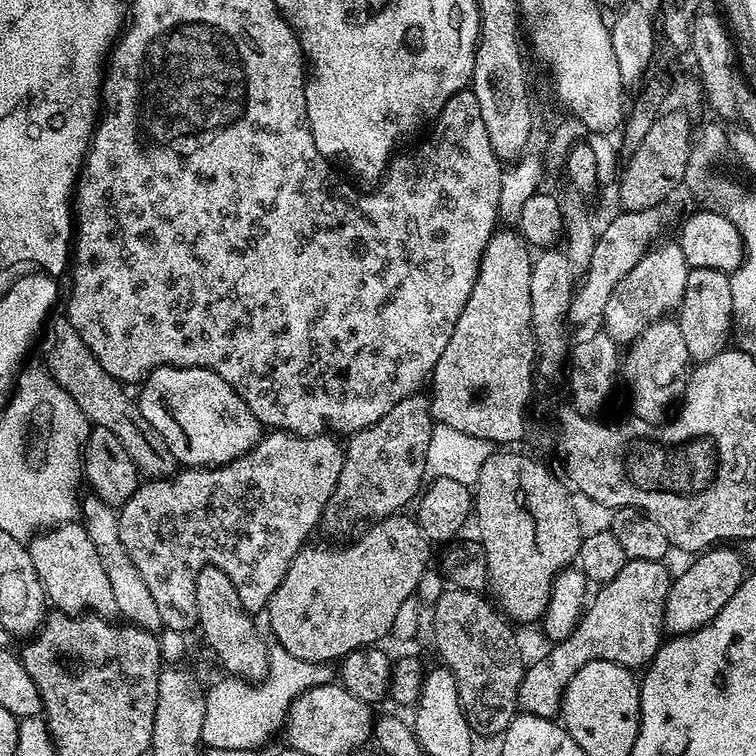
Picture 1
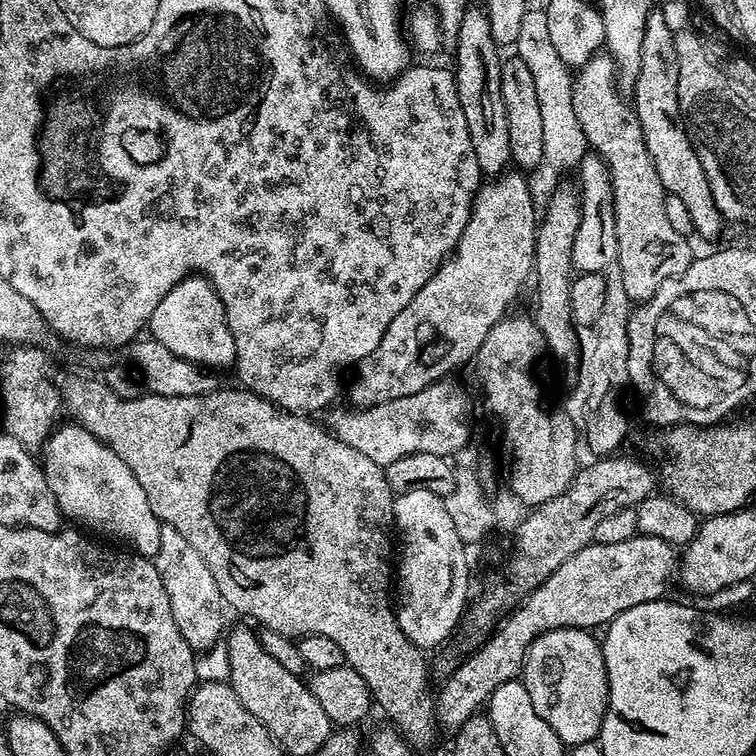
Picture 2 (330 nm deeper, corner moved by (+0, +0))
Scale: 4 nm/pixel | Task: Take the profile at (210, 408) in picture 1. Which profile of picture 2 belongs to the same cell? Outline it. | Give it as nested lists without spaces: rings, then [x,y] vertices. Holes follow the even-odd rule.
[[[193,274],[175,284],[164,295],[162,302],[158,302],[154,314],[150,314],[146,328],[151,339],[162,342],[162,346],[166,346],[166,350],[170,350],[170,354],[174,354],[186,362],[194,362],[205,370],[231,369],[235,365],[236,343],[234,342],[234,334],[230,334],[230,326],[226,318],[226,310],[222,306],[222,298],[218,298],[212,283],[202,275]]]

